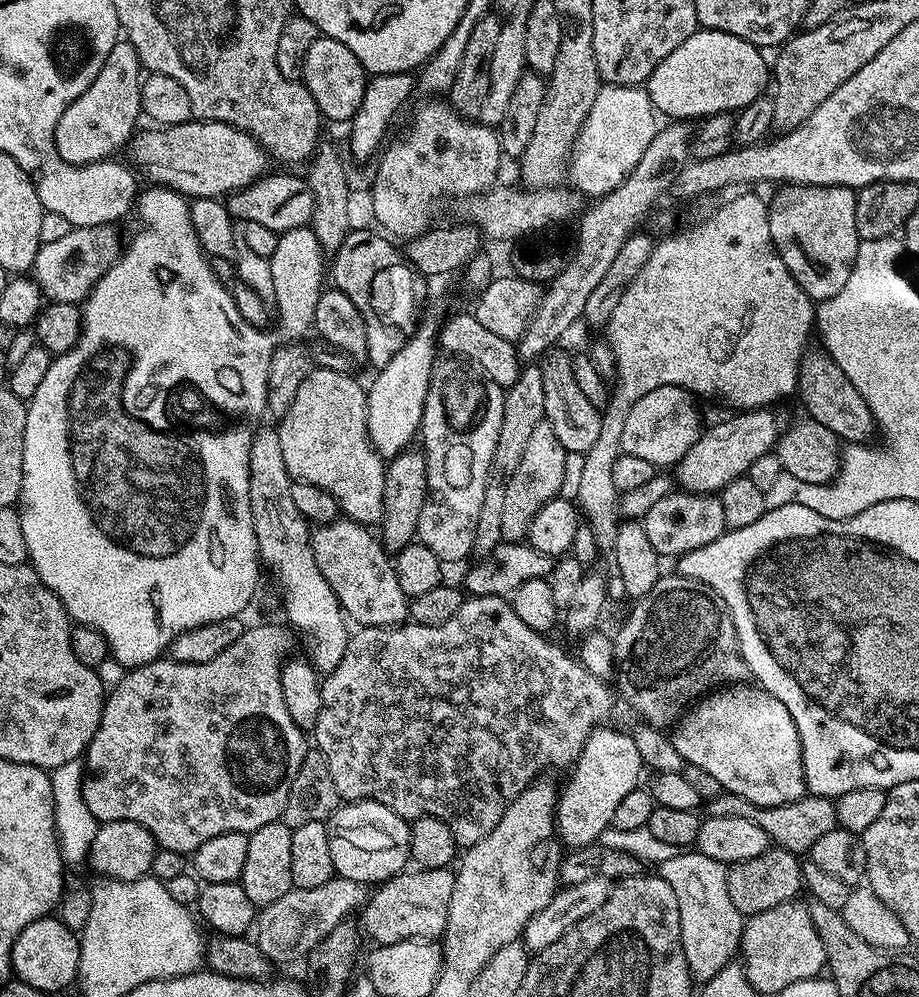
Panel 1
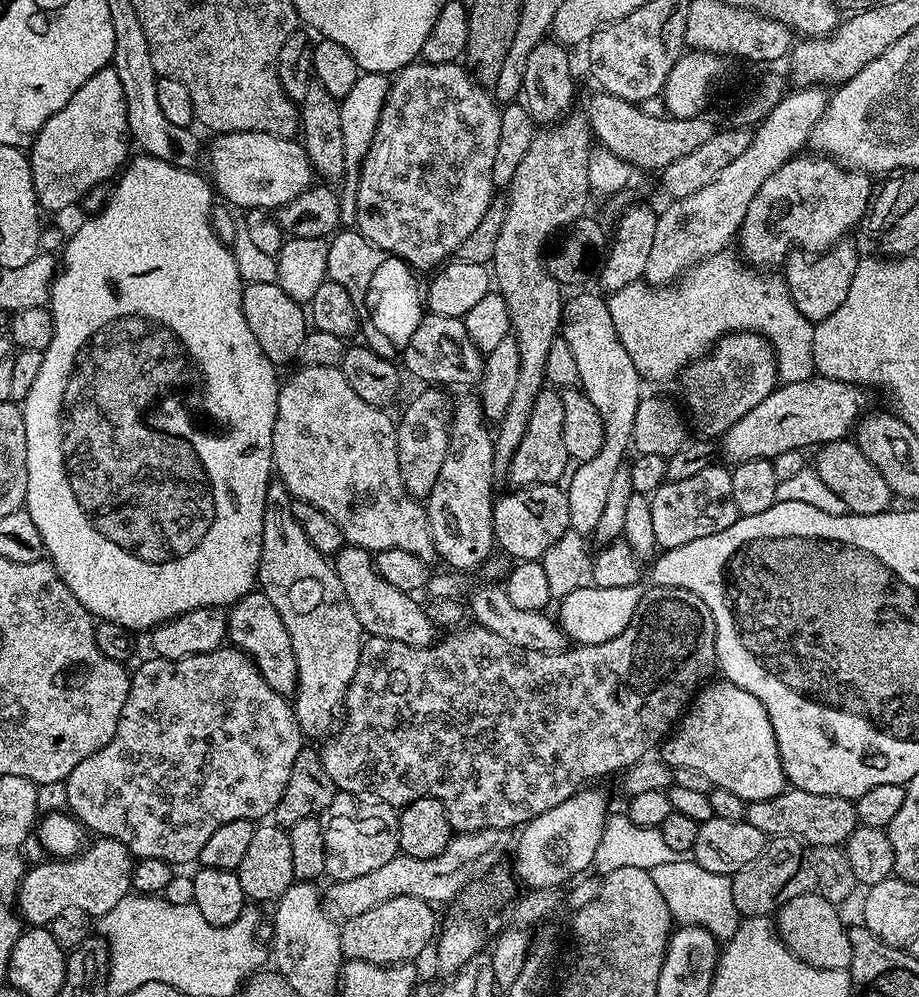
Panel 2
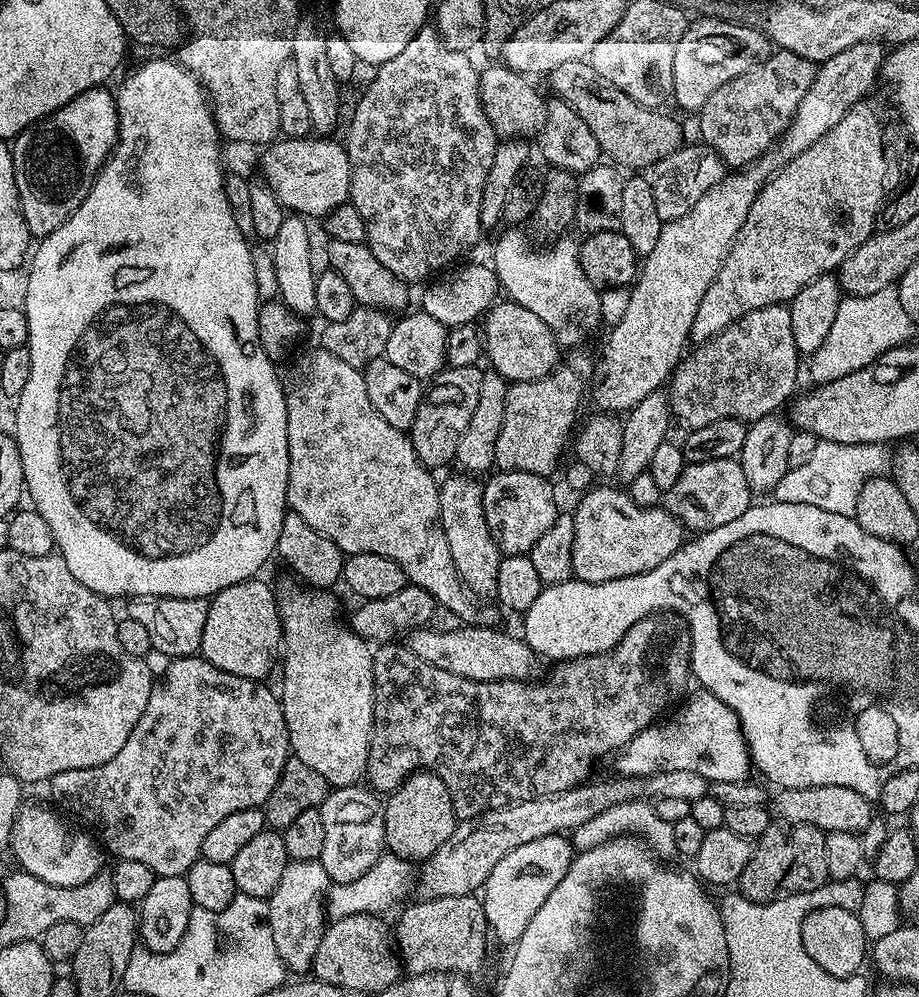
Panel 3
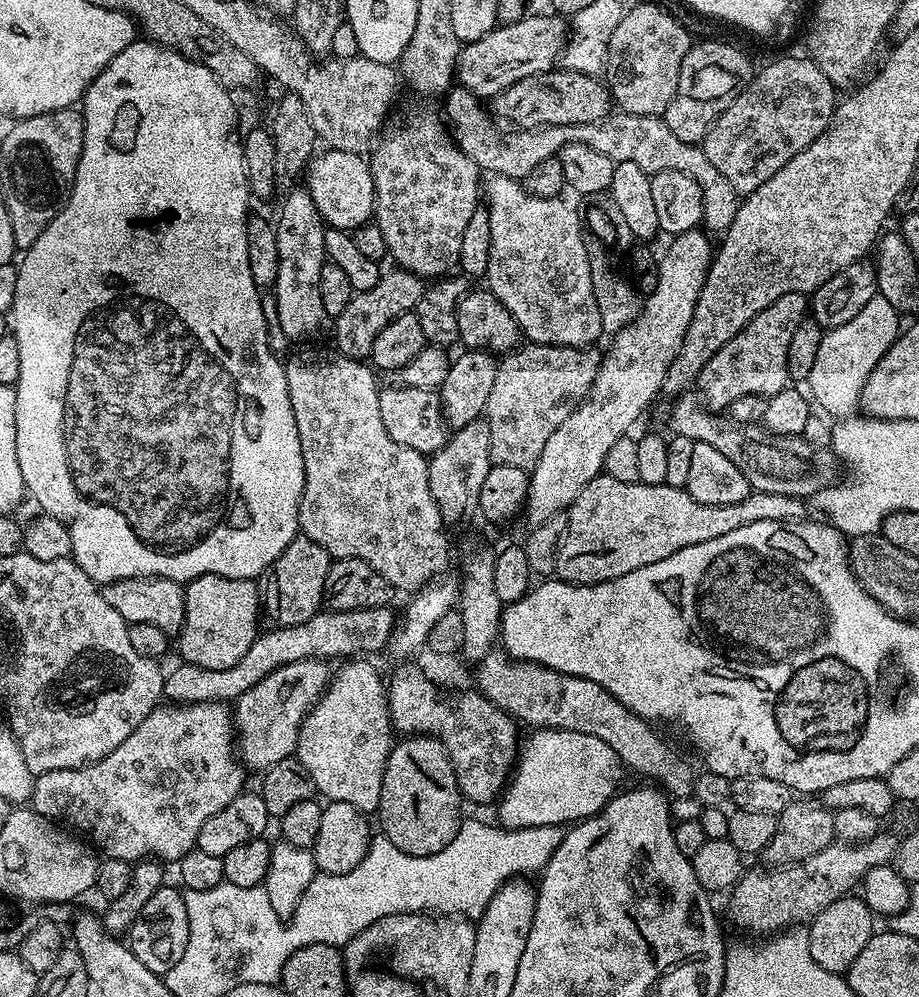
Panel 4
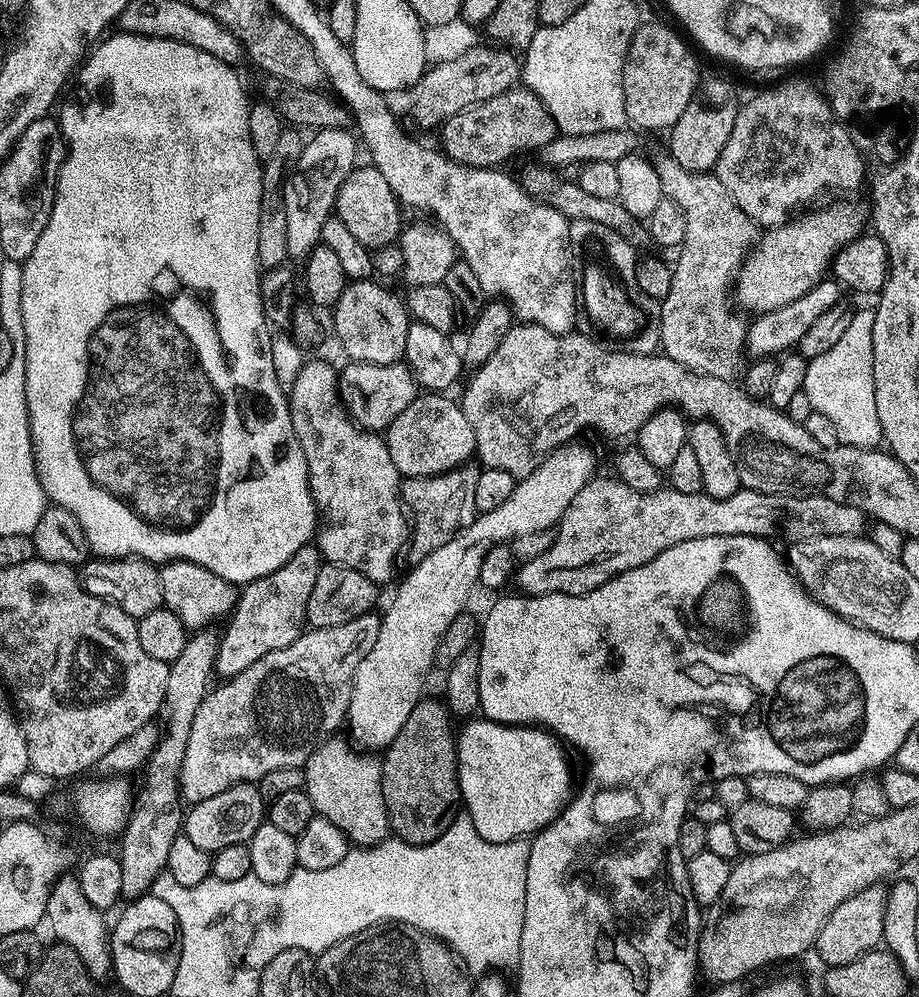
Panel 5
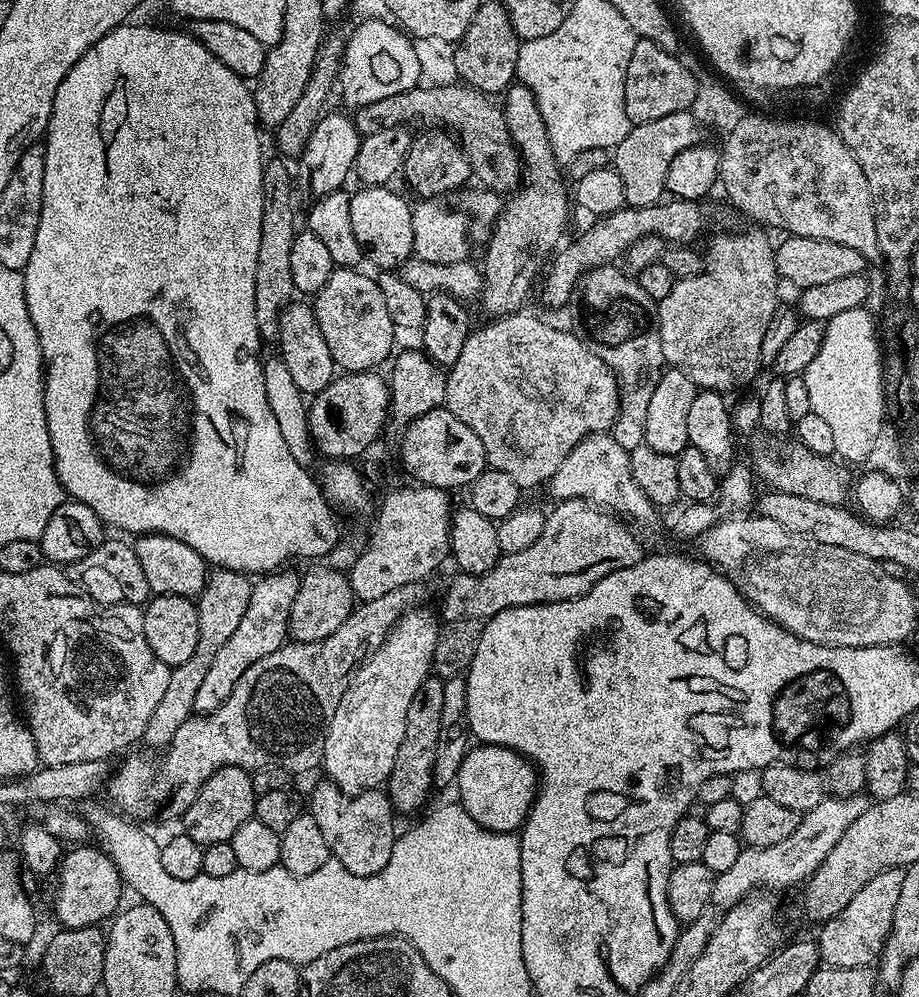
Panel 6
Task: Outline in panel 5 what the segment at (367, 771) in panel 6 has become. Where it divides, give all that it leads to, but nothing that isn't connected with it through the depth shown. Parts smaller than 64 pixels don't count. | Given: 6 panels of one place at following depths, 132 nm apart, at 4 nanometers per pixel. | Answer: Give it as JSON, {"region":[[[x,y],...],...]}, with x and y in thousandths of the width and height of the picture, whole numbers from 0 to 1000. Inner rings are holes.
{"region":[[[619,443],[595,454],[591,463],[576,477],[569,478],[563,484],[555,499],[551,499],[546,508],[532,514],[521,515],[513,528],[502,532],[494,540],[490,540],[485,548],[477,548],[472,556],[464,556],[464,560],[449,565],[450,568],[445,572],[444,579],[432,588],[422,611],[413,618],[411,644],[407,644],[403,656],[394,660],[394,664],[387,669],[387,677],[383,680],[383,695],[376,726],[378,729],[383,729],[384,736],[398,746],[397,749],[421,751],[433,736],[433,732],[437,732],[437,724],[446,720],[446,712],[450,712],[450,708],[459,700],[460,694],[457,693],[461,690],[461,681],[465,680],[466,673],[471,673],[477,643],[480,642],[485,628],[490,628],[490,624],[494,624],[494,620],[498,620],[501,615],[510,609],[509,601],[513,600],[514,593],[519,593],[524,560],[529,560],[529,556],[539,546],[553,546],[568,536],[581,536],[581,532],[604,531],[616,516],[620,504],[625,504],[625,495],[629,495],[629,491],[633,491],[633,487],[638,487],[641,481],[650,476],[647,455],[638,446],[631,444]]]}

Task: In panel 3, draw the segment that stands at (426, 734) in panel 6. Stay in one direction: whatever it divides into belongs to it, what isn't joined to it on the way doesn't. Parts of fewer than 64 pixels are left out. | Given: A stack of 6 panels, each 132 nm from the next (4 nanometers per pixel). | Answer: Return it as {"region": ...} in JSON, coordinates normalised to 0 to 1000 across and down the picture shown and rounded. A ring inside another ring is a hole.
{"region":[[[449,774],[439,782],[427,794],[421,795],[418,808],[418,849],[425,858],[445,865],[467,863],[474,854],[494,837],[498,819],[494,812],[494,804],[490,800],[490,792],[485,792],[485,784],[477,780],[474,774]]]}

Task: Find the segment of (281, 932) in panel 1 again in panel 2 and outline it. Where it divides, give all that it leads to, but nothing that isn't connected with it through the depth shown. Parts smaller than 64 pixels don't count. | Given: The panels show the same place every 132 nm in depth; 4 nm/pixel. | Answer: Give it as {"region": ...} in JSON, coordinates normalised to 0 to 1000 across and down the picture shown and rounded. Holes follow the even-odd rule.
{"region":[[[530,830],[519,835],[503,835],[493,838],[485,853],[472,861],[446,861],[433,857],[420,865],[420,869],[411,869],[411,873],[403,873],[403,877],[394,877],[394,881],[376,881],[358,886],[355,893],[355,907],[371,924],[390,921],[390,917],[398,917],[398,913],[407,913],[416,905],[424,905],[424,901],[459,901],[467,905],[474,903],[495,904],[502,893],[515,883],[527,878],[545,863],[544,858],[554,854],[554,836],[542,830]]]}

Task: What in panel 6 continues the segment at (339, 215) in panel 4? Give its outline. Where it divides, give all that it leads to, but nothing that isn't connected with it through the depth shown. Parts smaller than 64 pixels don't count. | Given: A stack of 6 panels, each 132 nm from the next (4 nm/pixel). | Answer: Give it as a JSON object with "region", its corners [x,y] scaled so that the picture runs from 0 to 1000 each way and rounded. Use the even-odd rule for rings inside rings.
{"region":[[[396,187],[393,193],[381,197],[381,227],[385,227],[385,239],[390,239],[393,254],[410,265],[413,271],[431,271],[449,260],[450,227],[448,209],[422,187]]]}

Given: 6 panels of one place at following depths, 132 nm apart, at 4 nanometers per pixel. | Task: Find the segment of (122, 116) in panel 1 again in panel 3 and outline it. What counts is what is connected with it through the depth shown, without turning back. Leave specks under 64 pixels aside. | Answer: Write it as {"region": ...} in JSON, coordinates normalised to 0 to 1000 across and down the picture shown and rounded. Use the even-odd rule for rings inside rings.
{"region":[[[116,87],[99,88],[85,98],[72,102],[62,112],[55,112],[41,124],[34,124],[27,132],[22,132],[12,141],[15,162],[15,183],[20,187],[24,215],[36,239],[53,237],[98,195],[98,187],[104,182],[109,168],[118,161],[122,147],[126,145],[126,135],[131,129],[131,115],[126,109],[126,97]]]}

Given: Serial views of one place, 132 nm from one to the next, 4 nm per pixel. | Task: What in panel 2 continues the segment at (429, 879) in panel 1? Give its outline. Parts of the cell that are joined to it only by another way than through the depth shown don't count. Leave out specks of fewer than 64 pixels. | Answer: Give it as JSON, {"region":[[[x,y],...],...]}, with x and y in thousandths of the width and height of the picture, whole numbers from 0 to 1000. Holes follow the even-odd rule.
{"region":[[[424,901],[424,905],[416,905],[407,909],[407,913],[398,913],[398,917],[390,917],[390,921],[381,921],[373,924],[371,930],[371,953],[379,963],[397,963],[404,967],[433,967],[448,965],[461,955],[461,950],[471,946],[477,935],[477,923],[474,927],[474,915],[467,904],[459,901]]]}

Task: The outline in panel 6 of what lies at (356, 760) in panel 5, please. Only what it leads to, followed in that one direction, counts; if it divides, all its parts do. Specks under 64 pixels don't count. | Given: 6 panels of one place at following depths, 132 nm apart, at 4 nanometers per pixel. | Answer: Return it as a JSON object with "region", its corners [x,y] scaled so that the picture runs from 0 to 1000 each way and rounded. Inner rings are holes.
{"region":[[[351,784],[339,794],[337,816],[346,824],[346,832],[357,846],[358,856],[378,875],[386,879],[411,877],[424,865],[427,851],[433,842],[431,826],[427,823],[427,803],[417,793],[390,794],[375,797],[365,786]]]}

